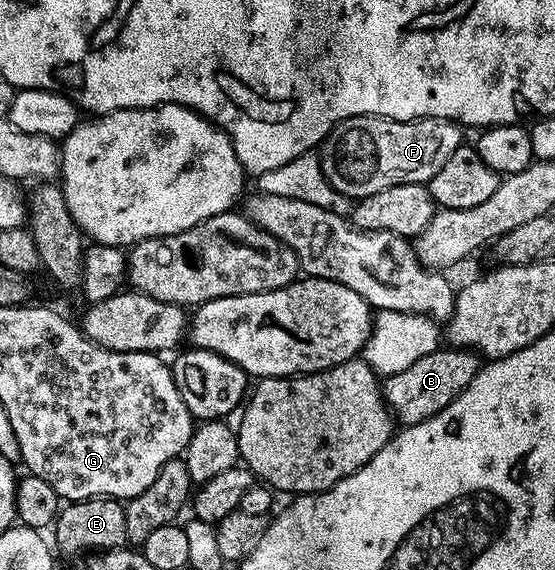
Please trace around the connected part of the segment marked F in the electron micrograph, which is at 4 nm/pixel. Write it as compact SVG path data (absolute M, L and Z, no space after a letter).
M349 117L338 123L321 142L321 170L327 183L350 199L375 195L375 191L396 185L424 185L439 175L439 167L443 167L443 163L447 163L447 159L451 159L451 155L455 155L457 148L463 144L461 133L462 126L457 122L440 121L438 117L418 117L415 121L392 121L389 117Z

